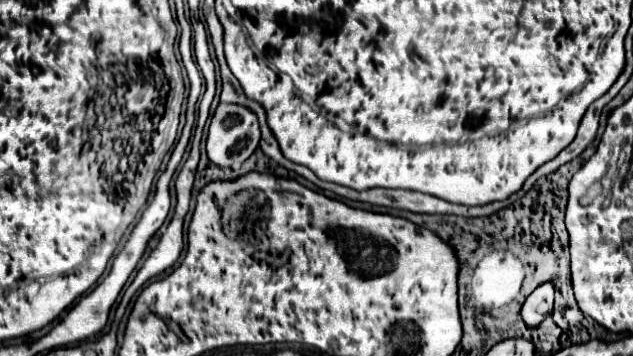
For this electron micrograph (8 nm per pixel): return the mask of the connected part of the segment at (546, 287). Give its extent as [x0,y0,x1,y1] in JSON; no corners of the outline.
[522,282,554,326]

